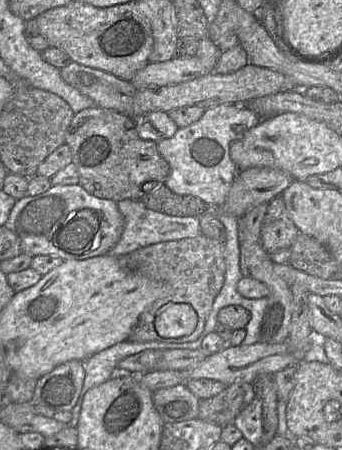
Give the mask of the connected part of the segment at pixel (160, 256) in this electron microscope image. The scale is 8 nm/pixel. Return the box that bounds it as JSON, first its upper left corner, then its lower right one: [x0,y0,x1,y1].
[122,234,225,343]

